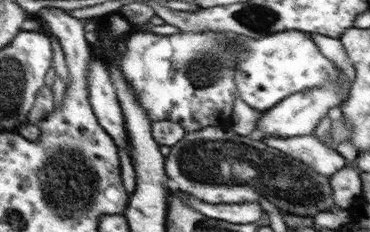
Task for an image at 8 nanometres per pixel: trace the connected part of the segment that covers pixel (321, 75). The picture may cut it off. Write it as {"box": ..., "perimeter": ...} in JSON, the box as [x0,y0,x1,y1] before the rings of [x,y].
{"box":[221,31,339,112],"perimeter":[[[281,31],[258,39],[221,32],[227,41],[245,45],[245,54],[239,59],[234,74],[237,93],[252,109],[266,112],[285,97],[310,87],[331,85],[339,79],[335,65],[321,52],[310,33]]]}

